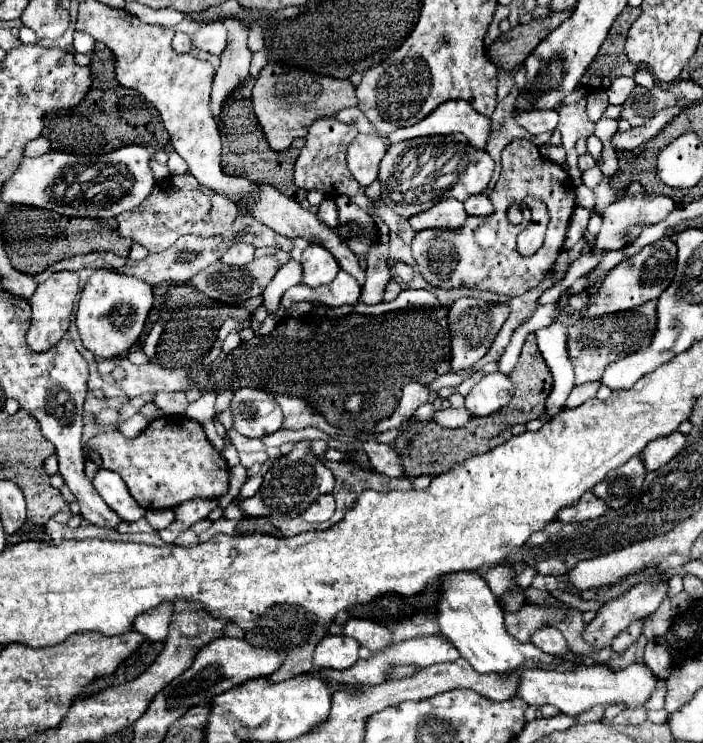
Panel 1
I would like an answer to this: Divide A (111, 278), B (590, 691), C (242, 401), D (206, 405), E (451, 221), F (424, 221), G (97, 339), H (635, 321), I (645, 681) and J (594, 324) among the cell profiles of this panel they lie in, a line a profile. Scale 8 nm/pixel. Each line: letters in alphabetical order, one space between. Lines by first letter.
A G
B I
C
D
E F
H J

